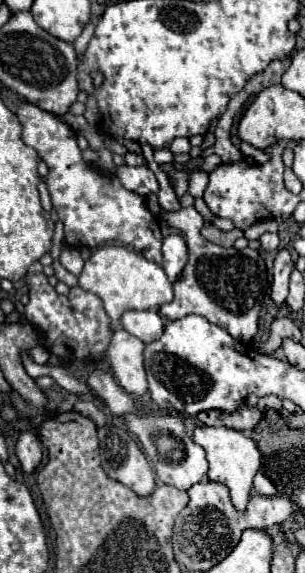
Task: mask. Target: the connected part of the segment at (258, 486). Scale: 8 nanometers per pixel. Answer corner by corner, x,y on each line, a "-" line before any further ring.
256,473
256,477
254,477
254,489
256,489
256,493
260,493
260,495
266,495
266,497
272,497
272,495
276,495
276,489
274,489
274,485
262,475
262,473

